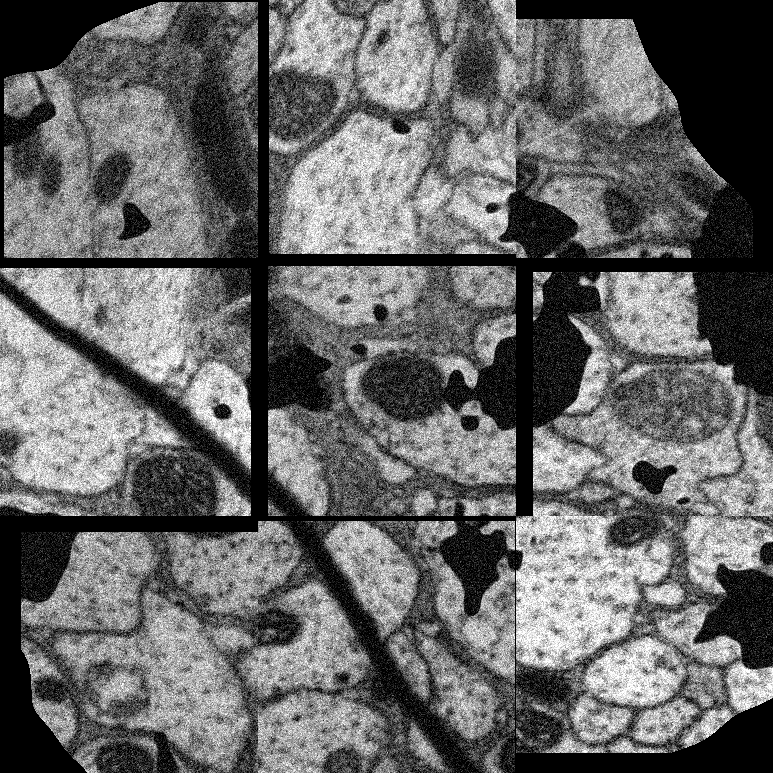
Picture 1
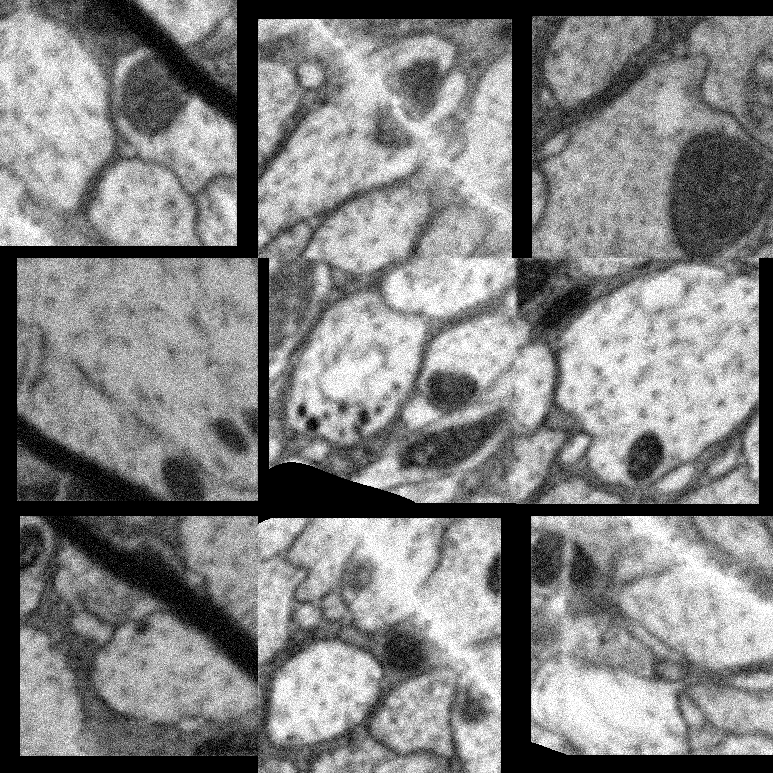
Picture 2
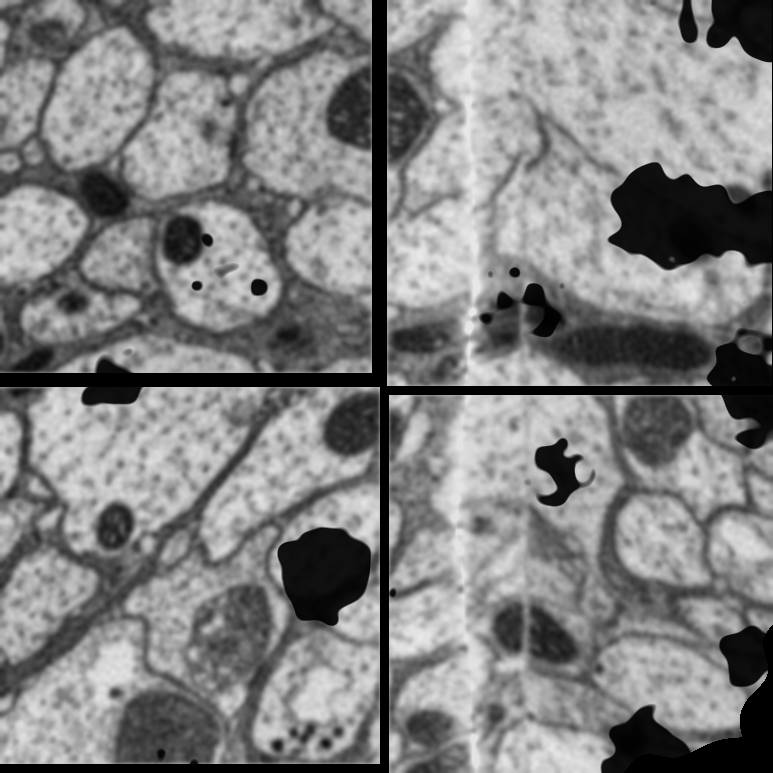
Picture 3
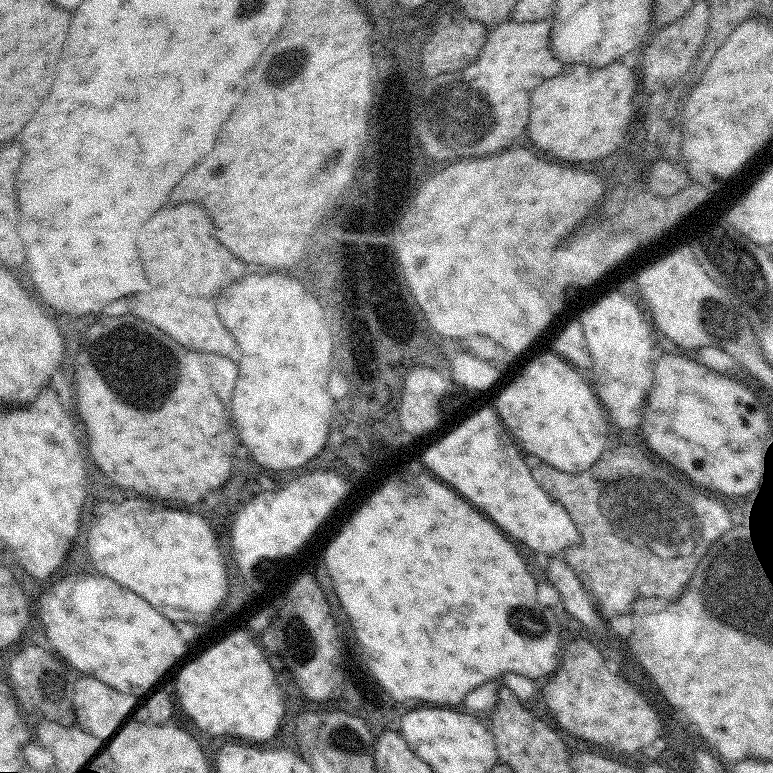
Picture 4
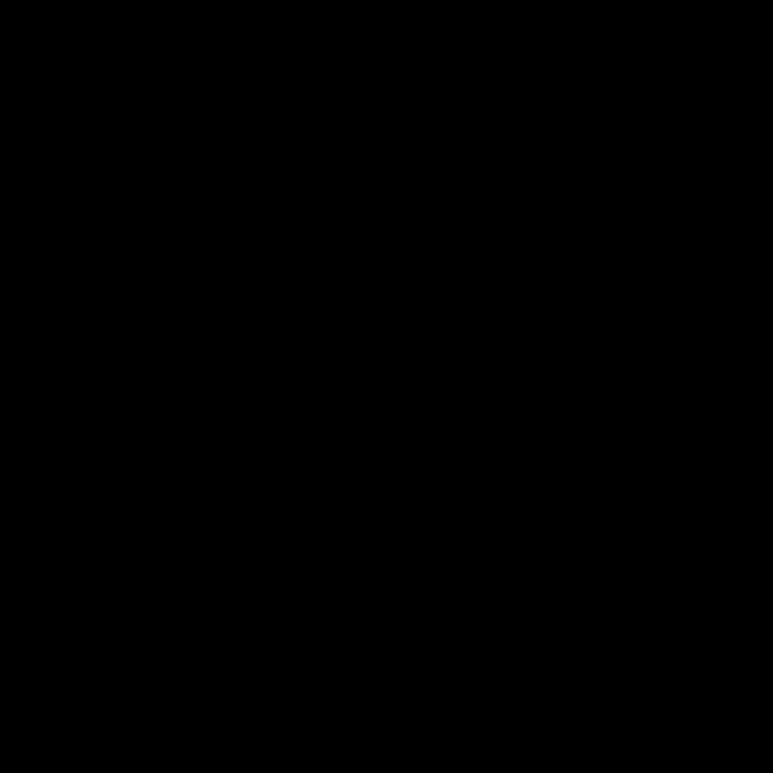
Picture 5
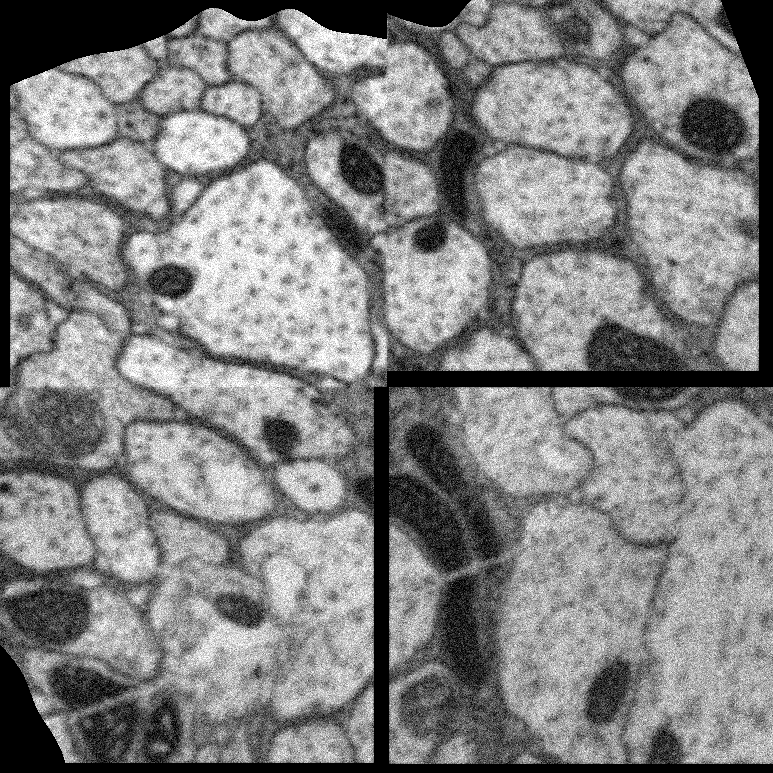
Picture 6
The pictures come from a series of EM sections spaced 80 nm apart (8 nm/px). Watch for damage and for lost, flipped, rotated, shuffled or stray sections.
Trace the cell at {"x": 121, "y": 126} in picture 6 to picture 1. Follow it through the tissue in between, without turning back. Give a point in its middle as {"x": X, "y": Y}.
{"x": 706, "y": 687}

